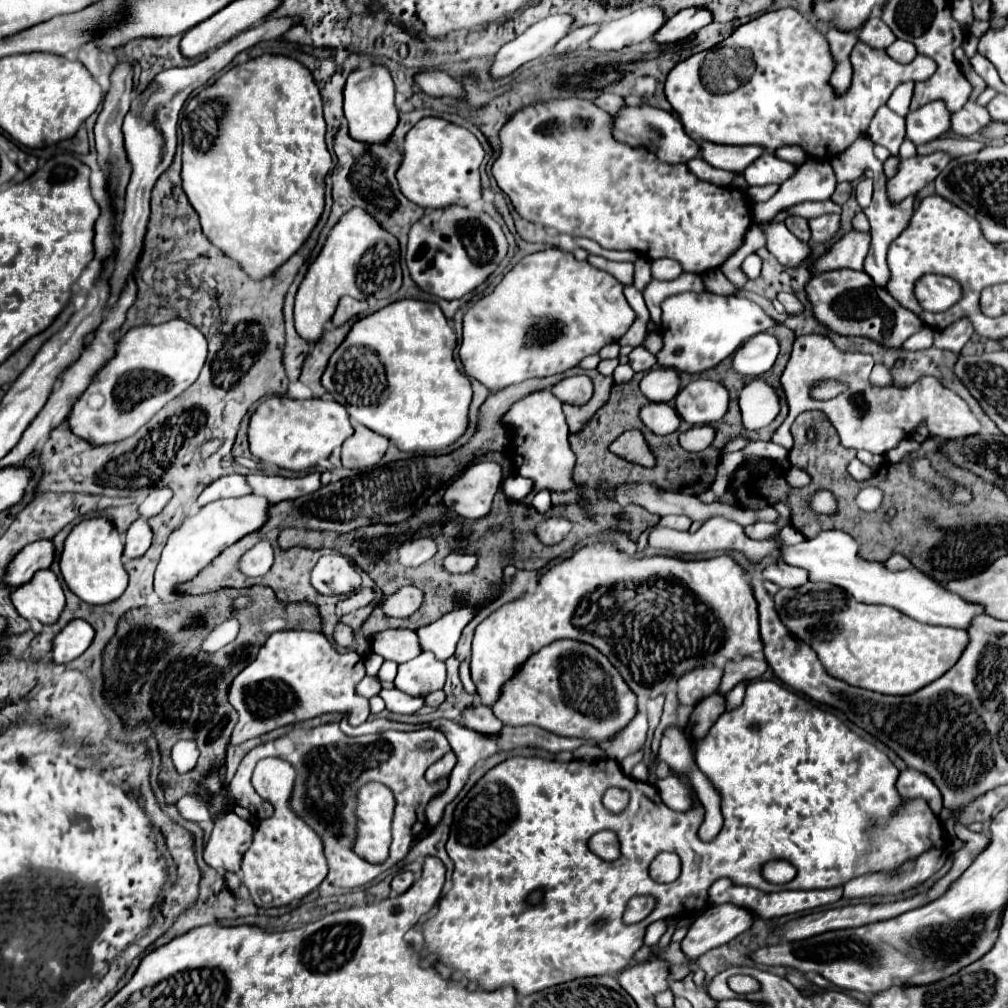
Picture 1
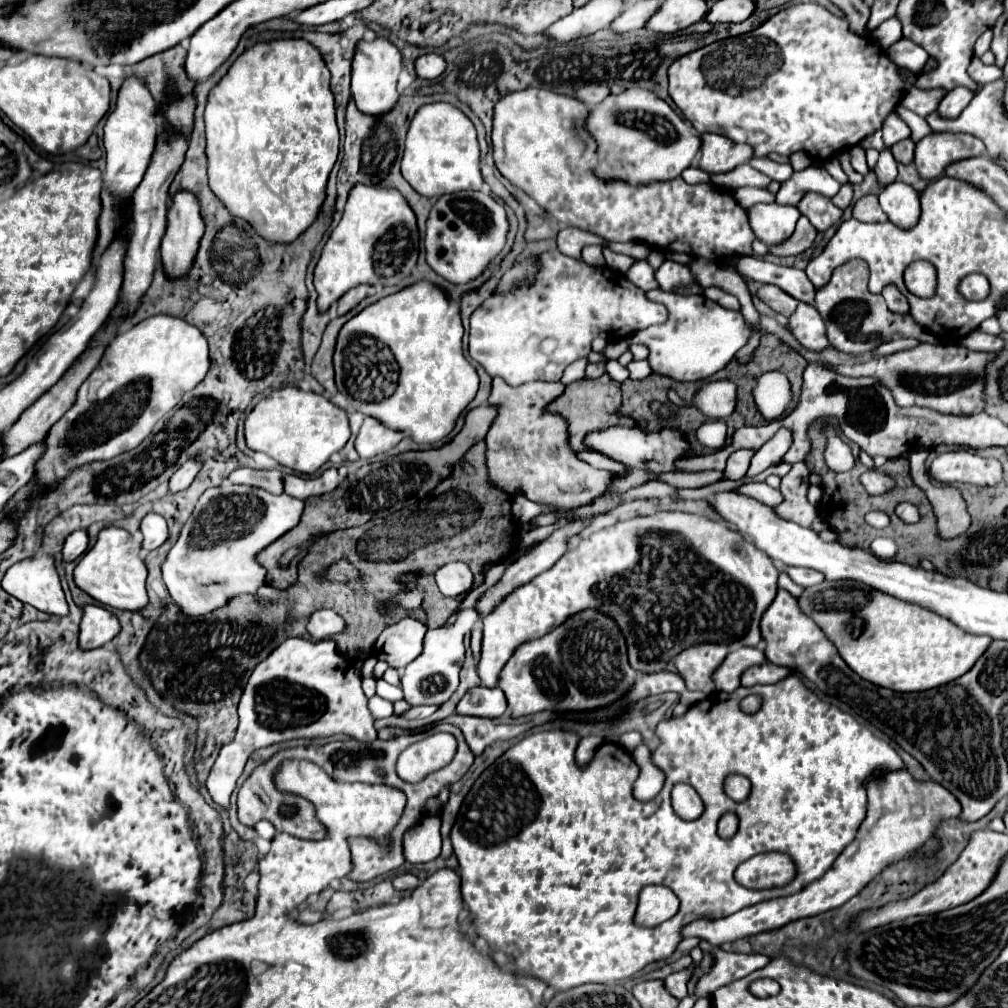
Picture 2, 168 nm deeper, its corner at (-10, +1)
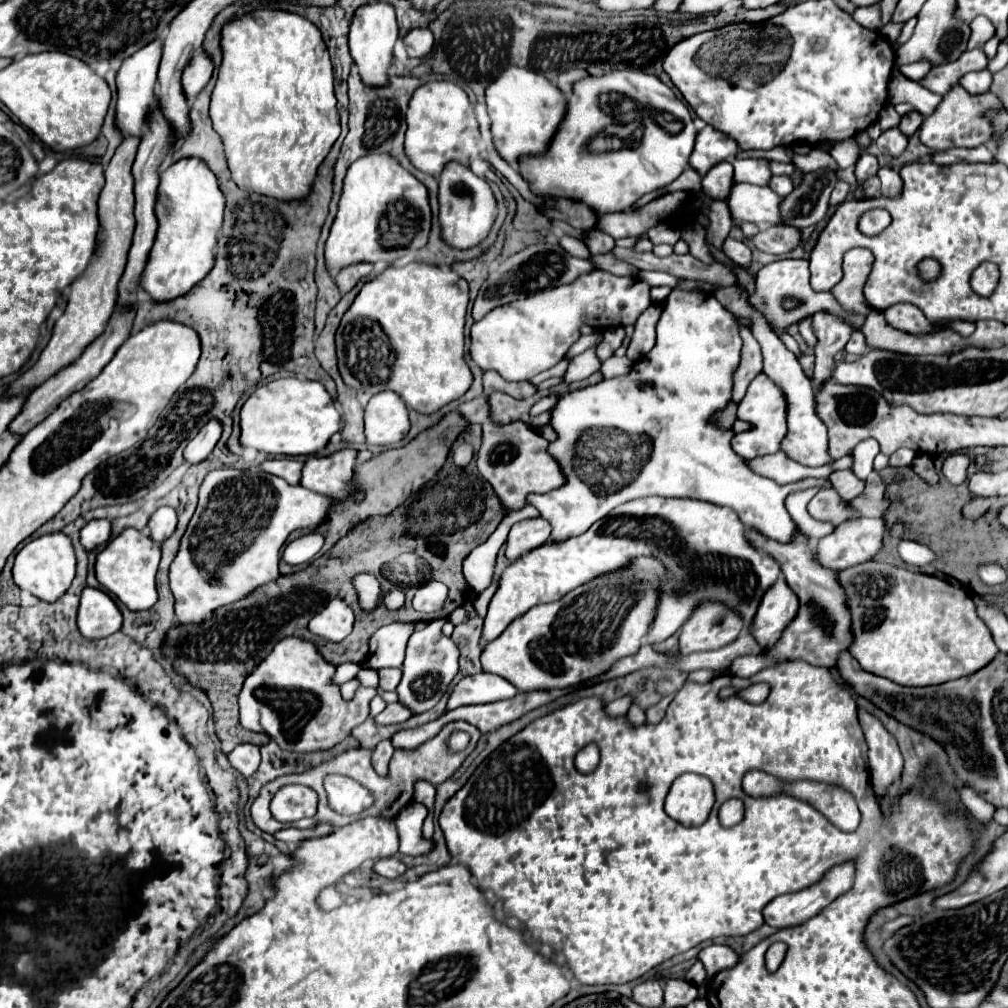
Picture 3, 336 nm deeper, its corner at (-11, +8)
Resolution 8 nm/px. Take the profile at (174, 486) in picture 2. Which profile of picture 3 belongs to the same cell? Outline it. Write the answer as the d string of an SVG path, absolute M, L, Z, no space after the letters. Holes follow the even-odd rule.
M209 421L201 431L199 435L189 441L189 445L185 447L183 451L183 457L185 457L185 463L189 465L197 465L201 461L205 461L209 457L209 453L213 451L213 447L217 445L221 437L221 423L217 421Z

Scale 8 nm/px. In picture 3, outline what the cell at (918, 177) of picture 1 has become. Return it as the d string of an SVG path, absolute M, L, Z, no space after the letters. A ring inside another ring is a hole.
M955 85L939 103L939 107L935 109L933 115L925 117L919 129L919 139L925 147L929 147L935 153L953 149L953 147L977 147L977 145L985 145L991 139L991 131L989 131L989 123L985 123L985 119L981 119L981 111L985 111L985 107L989 107L989 103L993 103L995 95L991 91L981 93L981 95L969 95L965 93L963 87Z

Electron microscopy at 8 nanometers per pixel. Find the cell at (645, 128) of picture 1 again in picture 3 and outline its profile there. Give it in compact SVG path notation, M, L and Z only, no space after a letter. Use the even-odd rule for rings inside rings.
M611 71L611 73L605 73L601 77L589 77L589 79L581 79L581 83L575 83L573 95L569 97L569 111L567 111L565 121L561 123L549 151L545 155L539 155L539 157L521 159L517 169L531 183L531 189L539 195L553 195L553 197L567 197L573 201L581 201L581 203L589 205L597 215L619 213L619 211L627 211L645 193L659 189L659 187L665 187L667 183L675 181L689 165L695 137L697 137L697 129L693 125L691 113L675 97L673 89L663 85L655 75L645 75L641 71ZM605 91L617 91L617 93L631 97L637 103L637 111L627 113L627 115L619 115L619 117L605 115L603 109L599 107L599 95ZM631 121L643 123L643 141L637 147L619 149L619 151L611 151L611 153L591 153L589 151L589 141L597 133L601 133L607 125L631 123Z

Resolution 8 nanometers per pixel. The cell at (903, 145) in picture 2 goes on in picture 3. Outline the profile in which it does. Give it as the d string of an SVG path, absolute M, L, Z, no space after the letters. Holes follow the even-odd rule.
M913 111L913 113L909 113L909 115L905 115L905 117L901 119L899 131L901 131L905 137L911 137L911 135L919 129L921 121L923 121L923 115L921 115L919 111Z

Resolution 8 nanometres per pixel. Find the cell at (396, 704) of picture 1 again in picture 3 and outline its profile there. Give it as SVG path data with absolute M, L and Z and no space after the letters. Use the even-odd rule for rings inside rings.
M363 669L359 671L357 679L361 681L363 687L373 687L373 689L379 689L379 673L373 671L373 669Z

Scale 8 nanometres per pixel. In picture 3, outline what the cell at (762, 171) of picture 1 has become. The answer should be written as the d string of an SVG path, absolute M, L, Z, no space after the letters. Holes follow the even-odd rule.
M775 147L775 149L769 149L769 151L741 151L741 157L747 159L769 159L769 161L781 161L781 163L791 163L791 157L785 153L785 149L781 147Z

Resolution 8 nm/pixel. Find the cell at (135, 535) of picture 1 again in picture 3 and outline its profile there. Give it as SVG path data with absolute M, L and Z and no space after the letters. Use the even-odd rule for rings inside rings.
M159 507L149 517L147 523L147 527L151 529L151 539L157 543L163 543L175 531L175 525L177 525L177 515L171 507Z

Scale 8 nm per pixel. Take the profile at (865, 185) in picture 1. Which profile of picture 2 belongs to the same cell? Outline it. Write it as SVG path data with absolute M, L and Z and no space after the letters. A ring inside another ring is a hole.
M888 148L880 150L880 158L874 166L874 172L876 172L876 176L882 184L890 184L890 182L896 180L896 174L898 174L896 172L896 160L894 160L894 156Z

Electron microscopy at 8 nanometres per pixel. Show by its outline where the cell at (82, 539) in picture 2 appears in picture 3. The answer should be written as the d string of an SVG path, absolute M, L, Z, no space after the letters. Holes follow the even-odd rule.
M93 519L89 521L83 529L81 529L81 545L85 551L91 551L95 549L97 545L103 545L107 543L109 539L109 533L111 533L111 521L107 519Z

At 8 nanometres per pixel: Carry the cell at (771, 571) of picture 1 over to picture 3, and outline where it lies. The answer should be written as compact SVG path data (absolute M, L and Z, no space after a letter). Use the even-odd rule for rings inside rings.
M882 518L847 519L841 525L837 525L831 535L827 535L815 543L815 561L831 571L843 571L847 567L865 563L881 549L881 539L883 539L884 533L885 525Z

